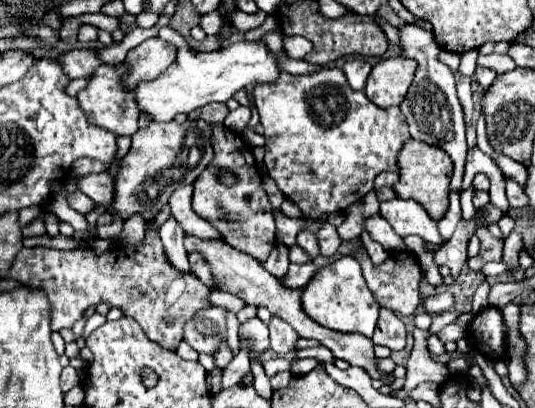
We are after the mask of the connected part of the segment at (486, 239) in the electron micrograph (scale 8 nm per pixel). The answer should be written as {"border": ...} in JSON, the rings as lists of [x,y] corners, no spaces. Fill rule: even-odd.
{"border":[[[487,227],[479,228],[476,235],[481,241],[481,249],[475,257],[467,259],[467,265],[475,271],[479,271],[485,263],[489,261],[501,261],[501,251],[503,251],[503,239],[496,238],[489,233]]]}

